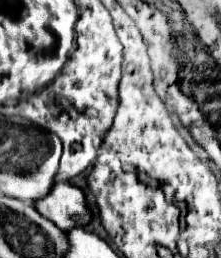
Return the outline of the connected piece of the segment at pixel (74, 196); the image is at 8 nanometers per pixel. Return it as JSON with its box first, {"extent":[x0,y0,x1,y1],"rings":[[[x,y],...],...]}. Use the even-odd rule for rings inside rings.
{"extent":[35,183,91,231],"rings":[[[55,183],[49,195],[35,203],[41,215],[49,217],[61,231],[71,231],[73,227],[87,227],[91,223],[91,209],[87,205],[85,193],[71,183]],[[73,217],[81,217],[83,223],[77,223]]]}

